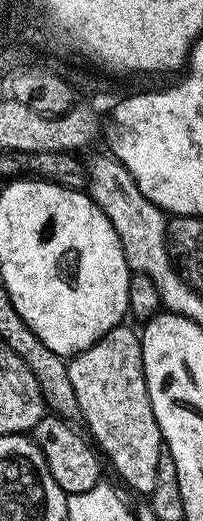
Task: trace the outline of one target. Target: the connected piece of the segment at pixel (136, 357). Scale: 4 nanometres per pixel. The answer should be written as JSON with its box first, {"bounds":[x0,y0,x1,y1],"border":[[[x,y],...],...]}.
{"bounds":[68,323,164,495],"border":[[[126,323],[116,326],[92,347],[69,358],[68,368],[72,391],[76,391],[78,412],[81,420],[86,420],[85,428],[93,444],[105,454],[108,461],[110,456],[115,471],[122,476],[128,488],[149,495],[152,487],[156,487],[156,471],[160,467],[164,442],[156,415],[152,415],[152,399],[148,399],[142,339],[128,326]]]}

